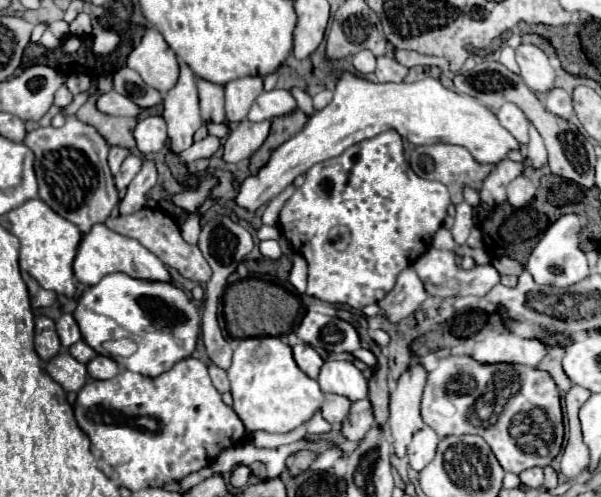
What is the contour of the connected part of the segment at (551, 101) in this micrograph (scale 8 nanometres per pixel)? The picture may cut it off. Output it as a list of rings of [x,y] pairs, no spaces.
[[[551,89],[551,91],[547,93],[547,97],[545,97],[545,107],[547,107],[551,113],[563,117],[563,119],[569,119],[569,117],[573,115],[571,95],[565,93],[563,89]]]

